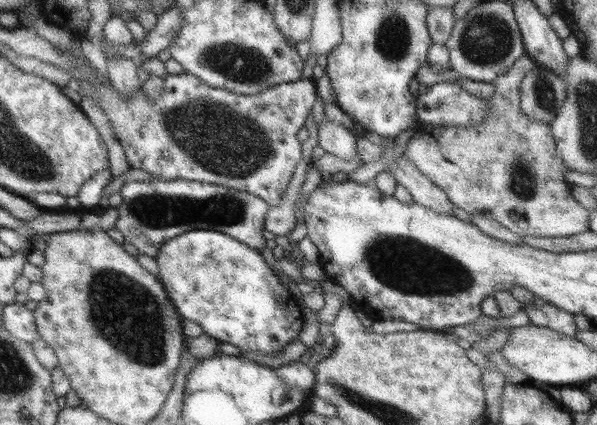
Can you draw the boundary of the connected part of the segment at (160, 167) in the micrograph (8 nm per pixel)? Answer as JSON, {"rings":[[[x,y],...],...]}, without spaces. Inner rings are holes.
{"rings":[[[57,50],[72,61],[72,69],[78,79],[94,84],[101,91],[98,105],[112,123],[131,168],[152,172],[158,182],[163,179],[189,179],[213,183],[257,195],[270,208],[278,208],[282,204],[302,155],[302,143],[296,138],[296,133],[306,125],[318,97],[314,80],[301,78],[296,82],[280,83],[256,95],[242,95],[209,86],[194,75],[183,72],[180,75],[165,74],[163,94],[156,99],[150,99],[141,89],[129,97],[121,97],[112,89],[110,79],[102,81],[86,59]]]}

